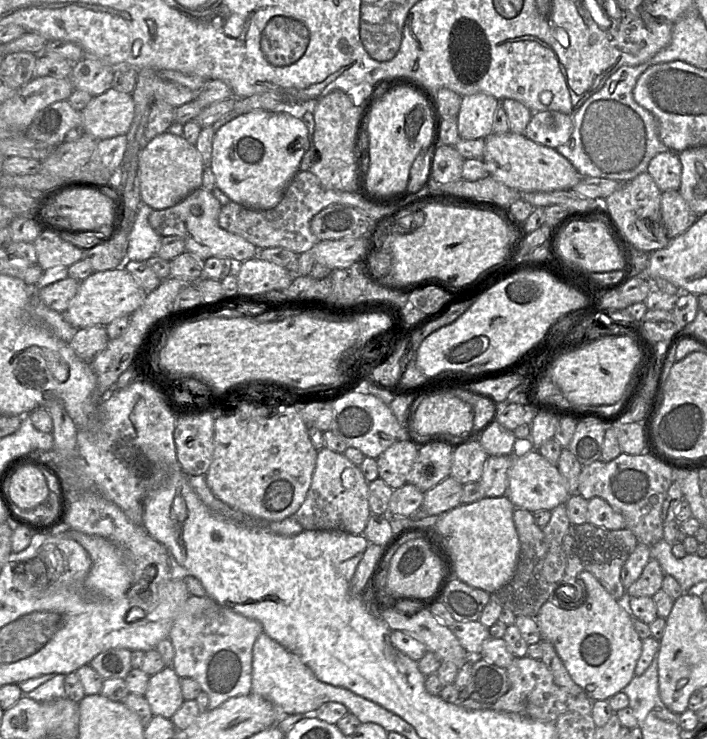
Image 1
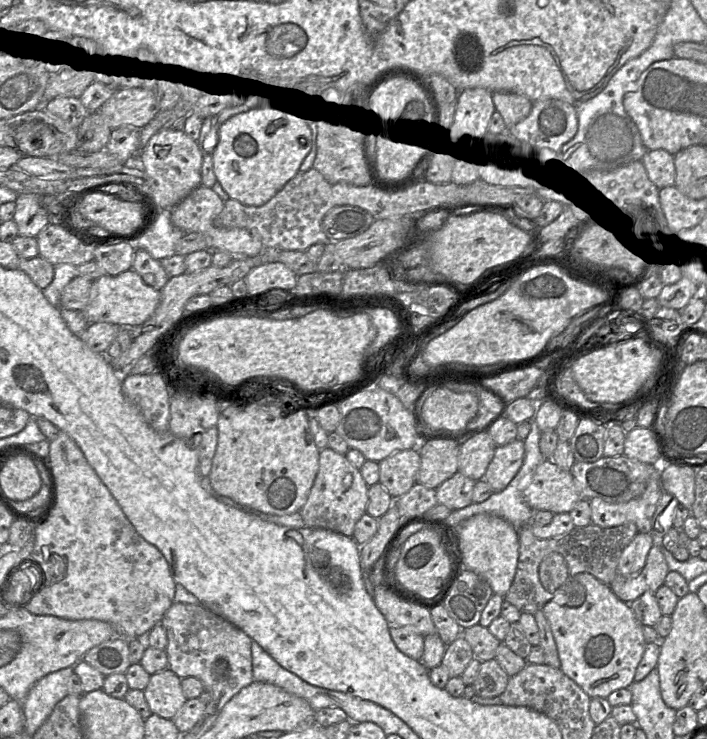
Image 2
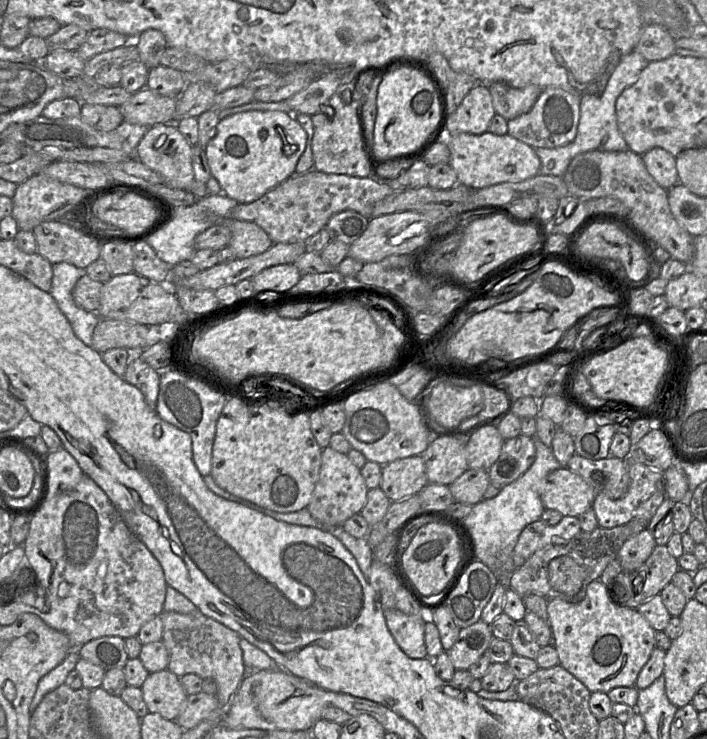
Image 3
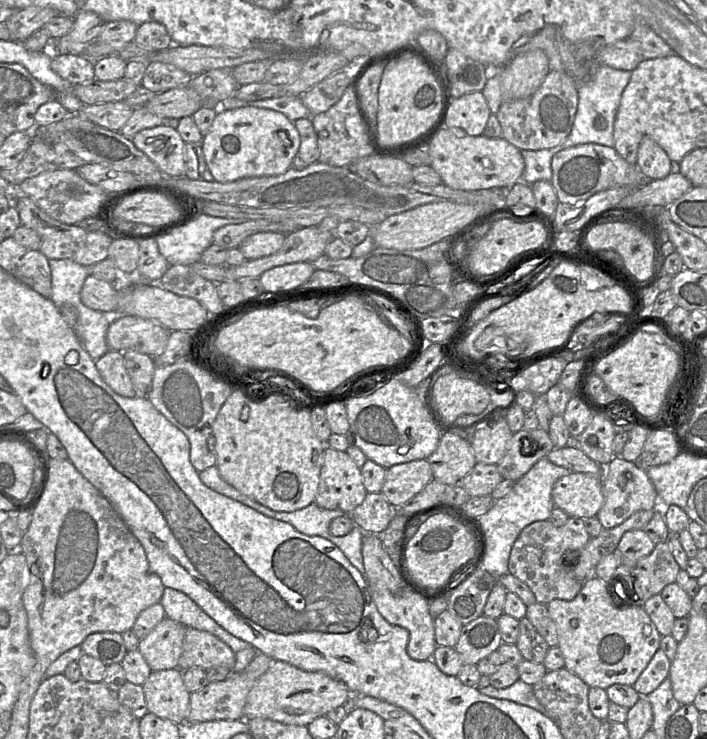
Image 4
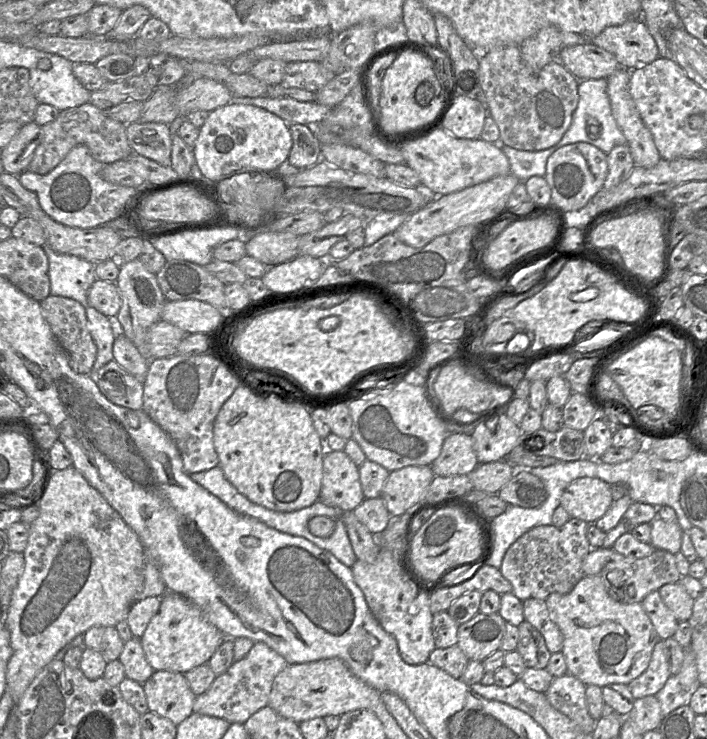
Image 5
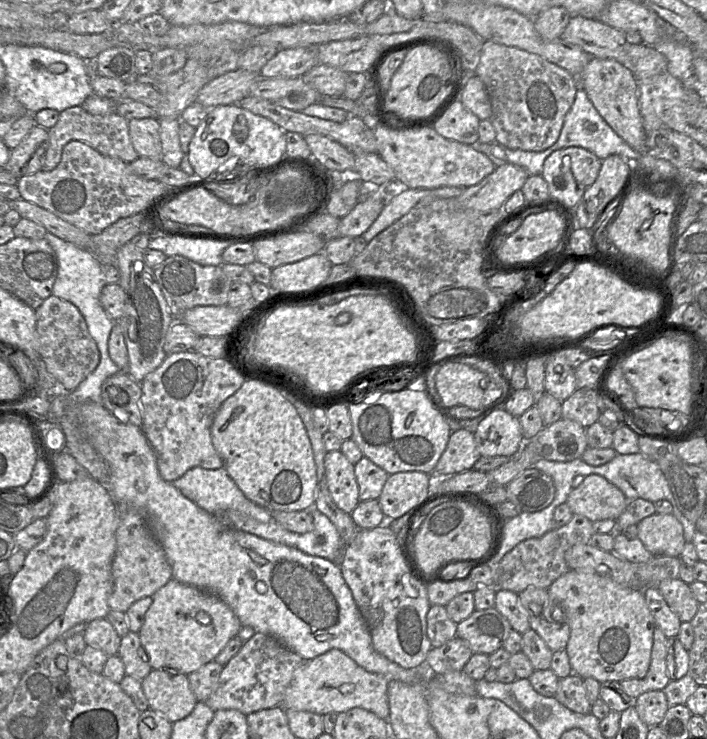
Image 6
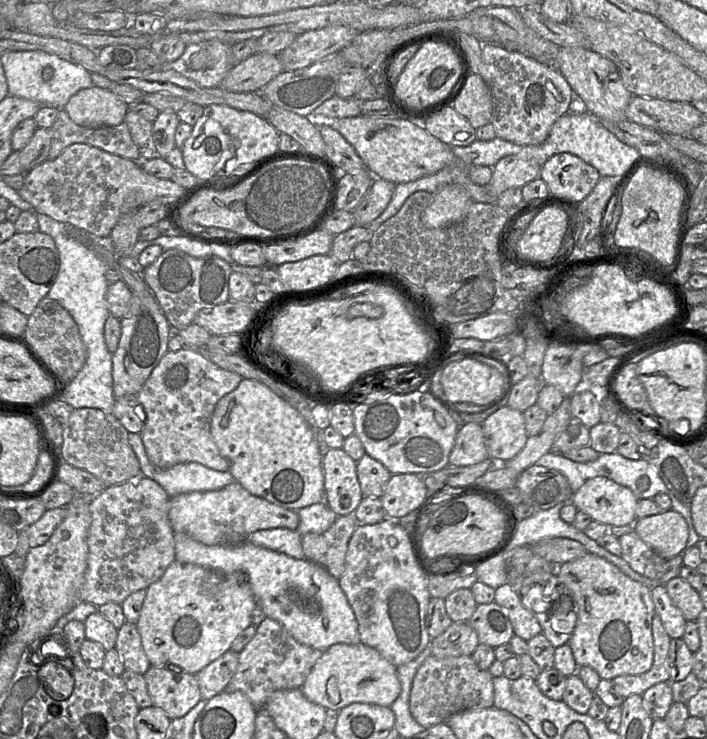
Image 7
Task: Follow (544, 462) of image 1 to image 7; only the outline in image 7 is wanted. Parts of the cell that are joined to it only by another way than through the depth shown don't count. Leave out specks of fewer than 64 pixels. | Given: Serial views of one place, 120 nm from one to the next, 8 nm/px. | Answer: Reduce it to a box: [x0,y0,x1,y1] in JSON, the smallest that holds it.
[571,476,637,526]

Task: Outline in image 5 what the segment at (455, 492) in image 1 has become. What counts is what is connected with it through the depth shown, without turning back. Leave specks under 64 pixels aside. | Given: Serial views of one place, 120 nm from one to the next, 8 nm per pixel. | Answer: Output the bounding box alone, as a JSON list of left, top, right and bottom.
[469,461,516,494]

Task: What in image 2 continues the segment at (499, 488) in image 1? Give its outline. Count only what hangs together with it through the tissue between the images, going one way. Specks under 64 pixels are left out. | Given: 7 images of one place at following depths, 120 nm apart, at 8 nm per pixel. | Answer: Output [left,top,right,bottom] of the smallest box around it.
[482,439,524,492]

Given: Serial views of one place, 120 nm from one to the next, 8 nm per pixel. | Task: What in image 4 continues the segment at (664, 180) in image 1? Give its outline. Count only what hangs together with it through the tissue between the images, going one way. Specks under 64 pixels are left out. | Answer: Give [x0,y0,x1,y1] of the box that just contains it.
[636,137,676,181]

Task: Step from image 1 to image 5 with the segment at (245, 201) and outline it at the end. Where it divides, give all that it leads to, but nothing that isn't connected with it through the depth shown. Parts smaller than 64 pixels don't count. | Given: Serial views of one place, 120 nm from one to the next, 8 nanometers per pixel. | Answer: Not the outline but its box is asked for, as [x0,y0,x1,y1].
[193,104,292,183]

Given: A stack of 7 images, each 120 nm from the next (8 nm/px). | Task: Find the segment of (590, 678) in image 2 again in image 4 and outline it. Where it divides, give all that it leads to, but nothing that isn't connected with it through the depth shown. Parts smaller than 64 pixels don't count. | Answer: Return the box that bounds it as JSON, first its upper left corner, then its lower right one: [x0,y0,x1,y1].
[546,577,662,689]

